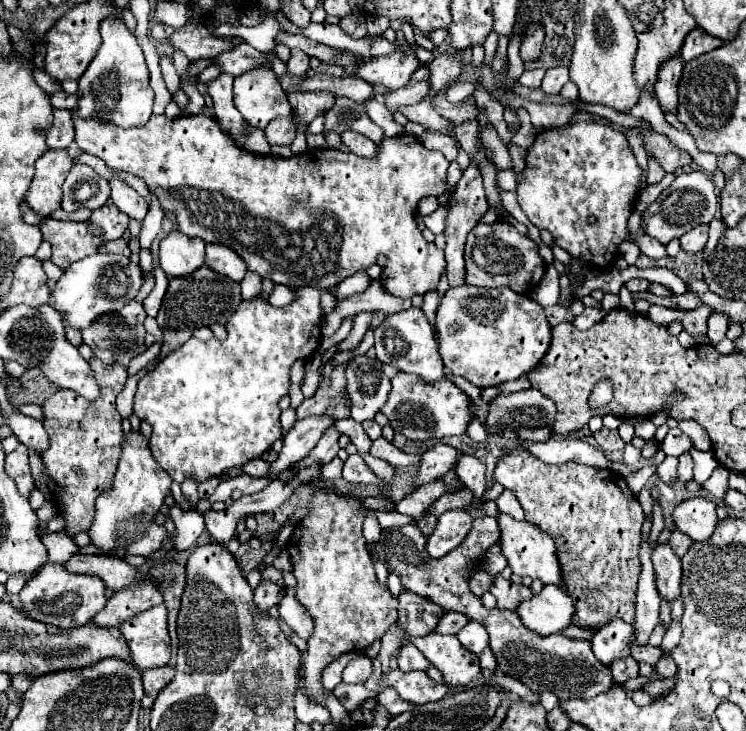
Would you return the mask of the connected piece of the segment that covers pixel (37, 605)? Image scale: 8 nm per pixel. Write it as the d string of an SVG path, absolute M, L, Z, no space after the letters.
M47 563L33 581L27 581L27 585L19 593L25 613L31 619L43 621L47 625L71 629L91 623L91 619L105 607L107 603L107 589L101 577L85 575L85 573L69 573L63 563Z

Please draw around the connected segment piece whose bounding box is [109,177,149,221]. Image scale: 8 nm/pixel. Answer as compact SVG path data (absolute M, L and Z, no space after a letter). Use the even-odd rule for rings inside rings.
M113 177L109 179L111 183L111 199L113 203L123 211L127 213L131 219L137 219L137 221L143 221L145 215L147 215L147 199L141 197L135 189L131 189L125 181L121 181L119 177Z

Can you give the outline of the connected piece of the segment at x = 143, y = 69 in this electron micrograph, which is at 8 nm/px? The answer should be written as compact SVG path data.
M105 19L101 23L103 43L97 57L89 63L79 79L79 115L107 119L123 129L143 127L151 117L153 89L149 87L149 69L135 35L119 19Z

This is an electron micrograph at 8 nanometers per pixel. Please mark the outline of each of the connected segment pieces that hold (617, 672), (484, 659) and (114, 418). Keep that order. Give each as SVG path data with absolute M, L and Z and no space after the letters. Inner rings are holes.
M633 657L619 659L619 661L611 663L611 673L613 673L613 679L617 683L625 683L627 679L639 675L639 665L637 665L637 661Z
M489 646L486 647L483 653L481 653L478 657L482 669L488 668L490 670L495 670L497 668L496 657Z
M89 359L95 379L101 387L101 397L95 403L87 403L73 391L57 391L45 401L45 429L49 433L49 449L41 455L49 479L61 489L57 495L59 515L65 519L65 533L69 537L89 531L95 513L95 499L113 485L113 473L121 459L121 415L115 409L115 399L121 393L127 367L105 365L101 359Z

